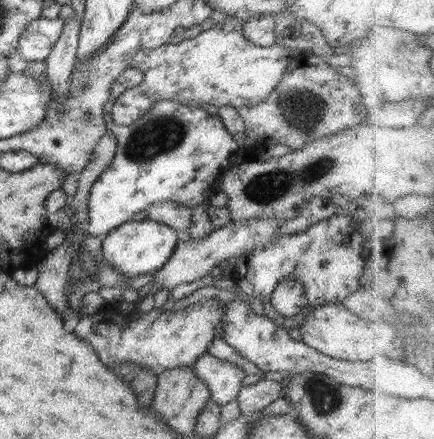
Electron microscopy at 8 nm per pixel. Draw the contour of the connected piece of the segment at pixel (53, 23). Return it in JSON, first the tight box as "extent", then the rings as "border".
{"extent":[18,17,65,62],"border":[[[44,17],[31,21],[22,32],[18,53],[27,62],[45,61],[54,44],[60,39],[65,21],[62,18]]]}

